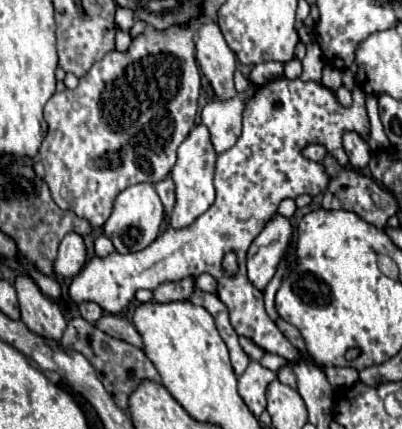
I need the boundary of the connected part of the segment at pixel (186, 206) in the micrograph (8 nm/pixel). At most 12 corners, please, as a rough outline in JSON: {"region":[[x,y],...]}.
{"region":[[194,126],[170,176],[172,228],[188,228],[216,198],[216,152]]}

